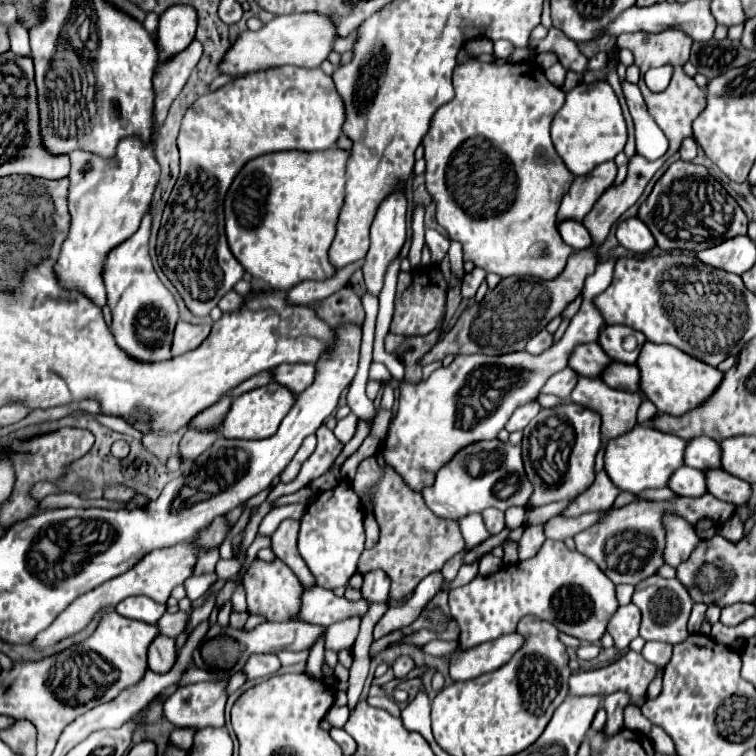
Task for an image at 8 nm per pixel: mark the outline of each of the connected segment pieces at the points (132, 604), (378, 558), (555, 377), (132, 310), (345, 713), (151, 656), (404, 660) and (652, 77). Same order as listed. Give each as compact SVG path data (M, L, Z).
M130 596L118 602L116 612L132 620L156 624L158 618L166 612L166 608L162 608L162 604L154 604L154 600L150 600L148 596Z
M374 456L366 458L356 472L352 482L354 490L364 496L366 490L374 494L374 516L380 526L380 540L372 550L364 550L358 560L358 572L368 574L372 570L384 570L390 578L390 596L392 600L402 600L410 594L422 578L432 572L440 572L442 566L458 552L464 550L464 538L458 532L456 520L446 520L436 516L424 502L422 494L406 488L402 478L390 468L380 468Z
M564 368L564 370L560 370L560 372L556 372L548 378L548 382L542 388L542 394L554 394L562 400L568 400L570 392L574 390L574 380L576 378L578 378L578 374L574 370Z
M150 214L144 216L138 232L114 248L112 256L106 258L104 284L108 290L108 308L112 310L110 332L116 338L116 344L138 362L162 362L170 360L170 346L174 326L178 322L178 306L170 290L160 282L152 268L152 260L148 254L148 238L150 238Z
M332 706L332 708L328 710L328 714L326 714L326 720L328 720L332 726L336 726L336 728L342 728L342 726L348 722L348 716L350 716L350 710L348 710L348 706L342 706L342 708L338 708L338 706Z
M158 636L150 646L148 646L148 668L166 674L176 662L176 646L174 638L168 636Z
M398 656L396 662L392 664L392 670L394 670L396 678L404 678L412 668L414 668L414 660L410 656Z
M670 66L654 68L654 70L650 70L650 74L648 74L648 80L650 80L650 82L646 82L646 86L648 86L652 92L662 92L662 90L668 86L668 82L670 82L670 74L672 74L672 68L670 68Z

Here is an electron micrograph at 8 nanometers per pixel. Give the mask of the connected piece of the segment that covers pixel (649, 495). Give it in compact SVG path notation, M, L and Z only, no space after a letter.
M652 488L648 492L636 494L640 500L666 500L666 498L674 498L676 494L670 488Z

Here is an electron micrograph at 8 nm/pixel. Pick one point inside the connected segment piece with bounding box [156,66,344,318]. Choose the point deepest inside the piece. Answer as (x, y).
(289, 108)

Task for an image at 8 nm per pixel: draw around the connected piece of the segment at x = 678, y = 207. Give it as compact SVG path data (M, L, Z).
M674 162L654 184L652 194L638 210L638 218L650 228L662 250L706 250L734 236L746 234L748 218L736 200L714 180L704 166L692 162Z

